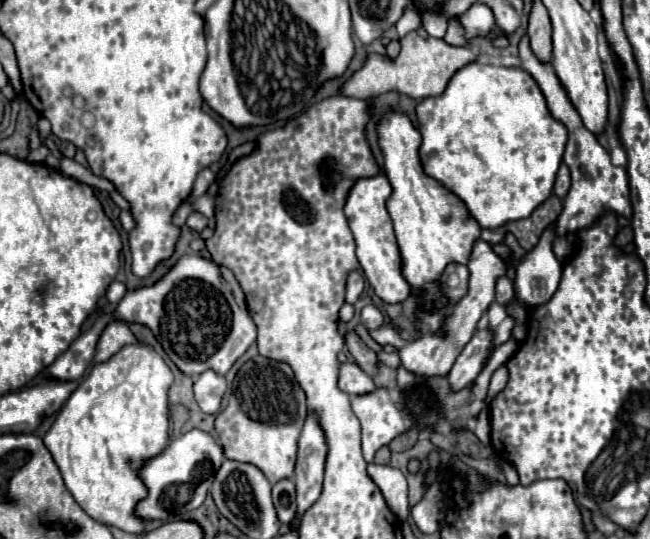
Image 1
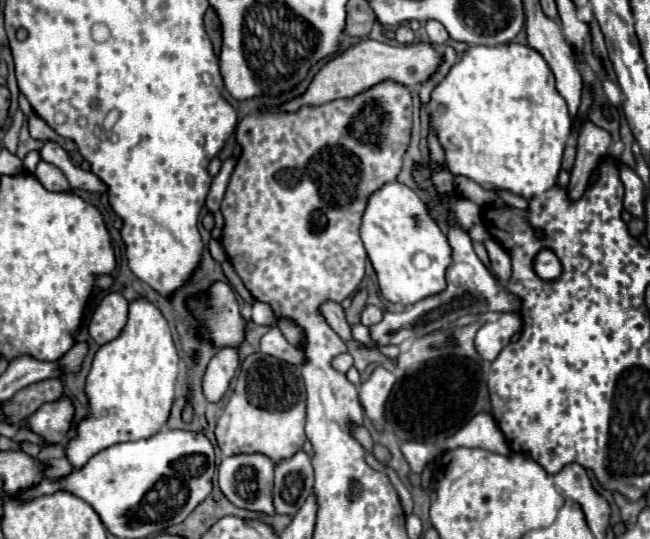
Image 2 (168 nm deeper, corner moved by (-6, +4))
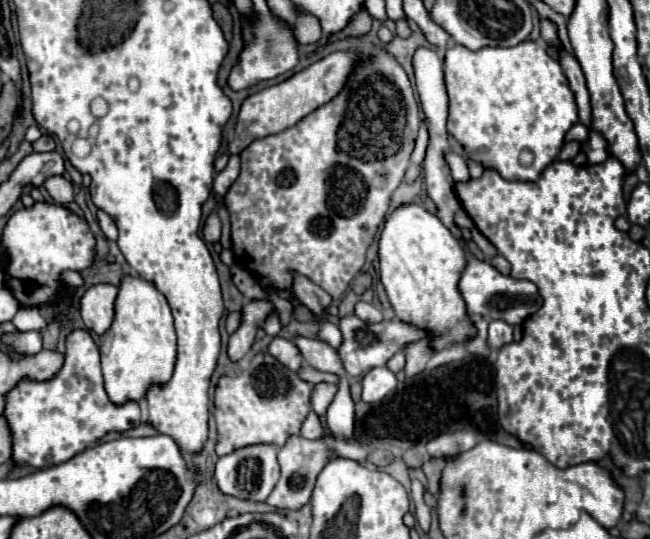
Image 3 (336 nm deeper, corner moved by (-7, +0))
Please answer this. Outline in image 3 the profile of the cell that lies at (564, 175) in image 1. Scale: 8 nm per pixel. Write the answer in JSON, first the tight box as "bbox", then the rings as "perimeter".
{"bbox":[560,141,580,161],"perimeter":[[[568,141],[564,147],[562,147],[562,151],[560,151],[560,159],[562,161],[570,161],[570,159],[574,159],[576,155],[578,155],[578,151],[580,151],[580,143],[578,141]]]}

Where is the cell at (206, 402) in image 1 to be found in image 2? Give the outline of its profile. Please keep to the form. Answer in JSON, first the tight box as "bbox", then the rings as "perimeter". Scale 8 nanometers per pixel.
{"bbox":[203,347,239,403],"perimeter":[[[225,347],[225,349],[217,351],[217,355],[209,361],[207,371],[203,375],[203,393],[205,393],[207,401],[217,403],[225,395],[231,379],[235,377],[237,367],[239,367],[237,349]]]}

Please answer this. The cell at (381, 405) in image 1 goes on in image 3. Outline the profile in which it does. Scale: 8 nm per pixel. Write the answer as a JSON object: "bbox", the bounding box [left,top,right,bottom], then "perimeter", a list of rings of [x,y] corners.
{"bbox":[362,367,396,401],"perimeter":[[[374,367],[362,379],[362,401],[382,401],[388,391],[396,389],[396,375],[388,367]]]}

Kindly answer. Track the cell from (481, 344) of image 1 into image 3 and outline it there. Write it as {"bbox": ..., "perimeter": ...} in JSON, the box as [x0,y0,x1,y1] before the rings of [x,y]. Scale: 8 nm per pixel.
{"bbox":[488,321,512,349],"perimeter":[[[492,321],[488,329],[488,345],[490,349],[500,349],[502,345],[512,343],[512,325],[506,321]]]}

